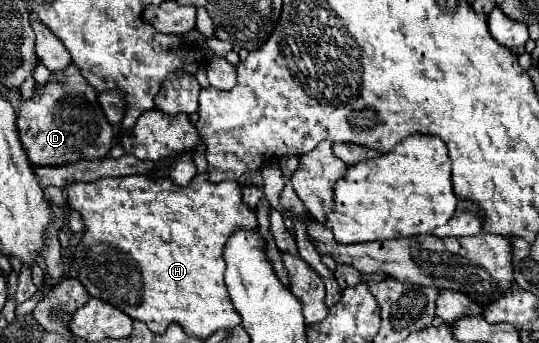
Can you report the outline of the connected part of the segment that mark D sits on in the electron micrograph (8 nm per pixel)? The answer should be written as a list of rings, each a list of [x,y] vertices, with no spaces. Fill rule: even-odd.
[[[75,65],[67,67],[67,71],[59,75],[59,79],[51,79],[43,89],[35,91],[29,101],[21,101],[17,129],[19,141],[33,165],[65,165],[81,159],[103,159],[109,155],[115,141],[115,129],[105,119],[101,105],[97,103],[97,93],[93,91],[93,87],[89,87],[87,81],[83,81],[83,75],[79,75],[79,69]]]

